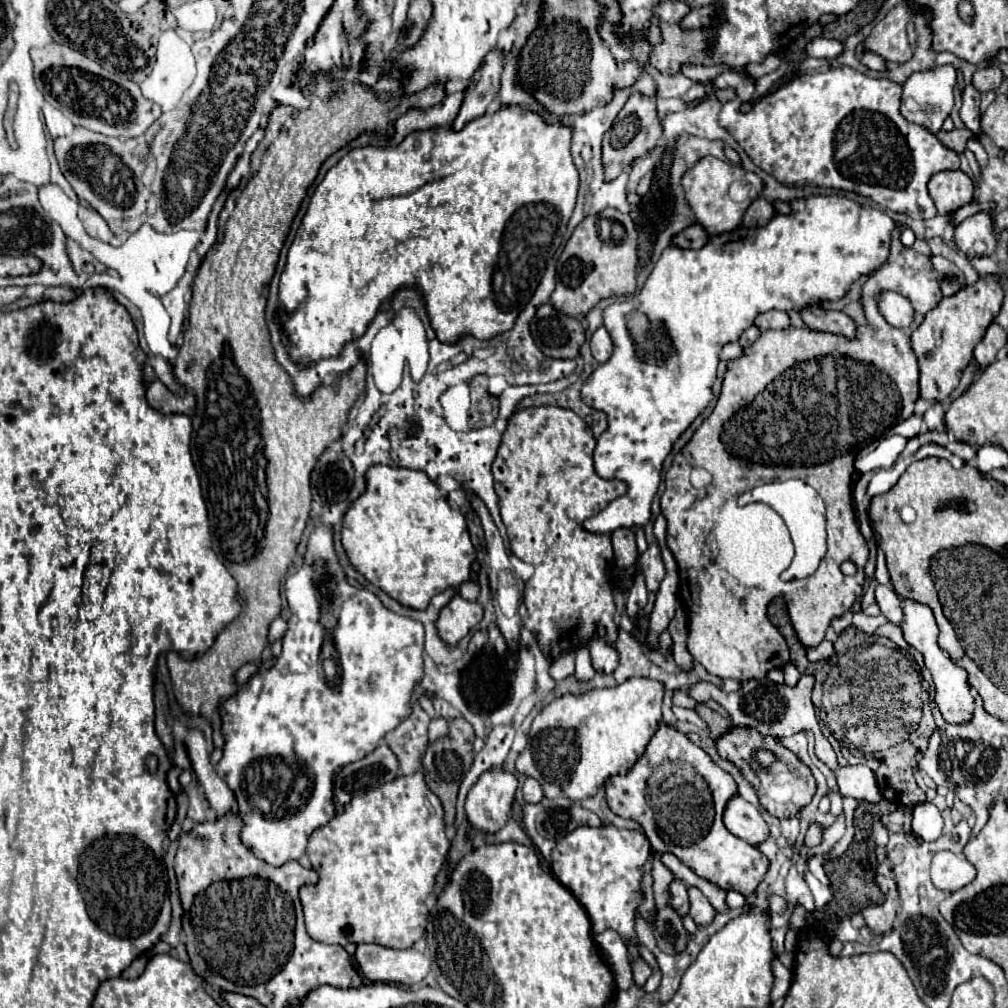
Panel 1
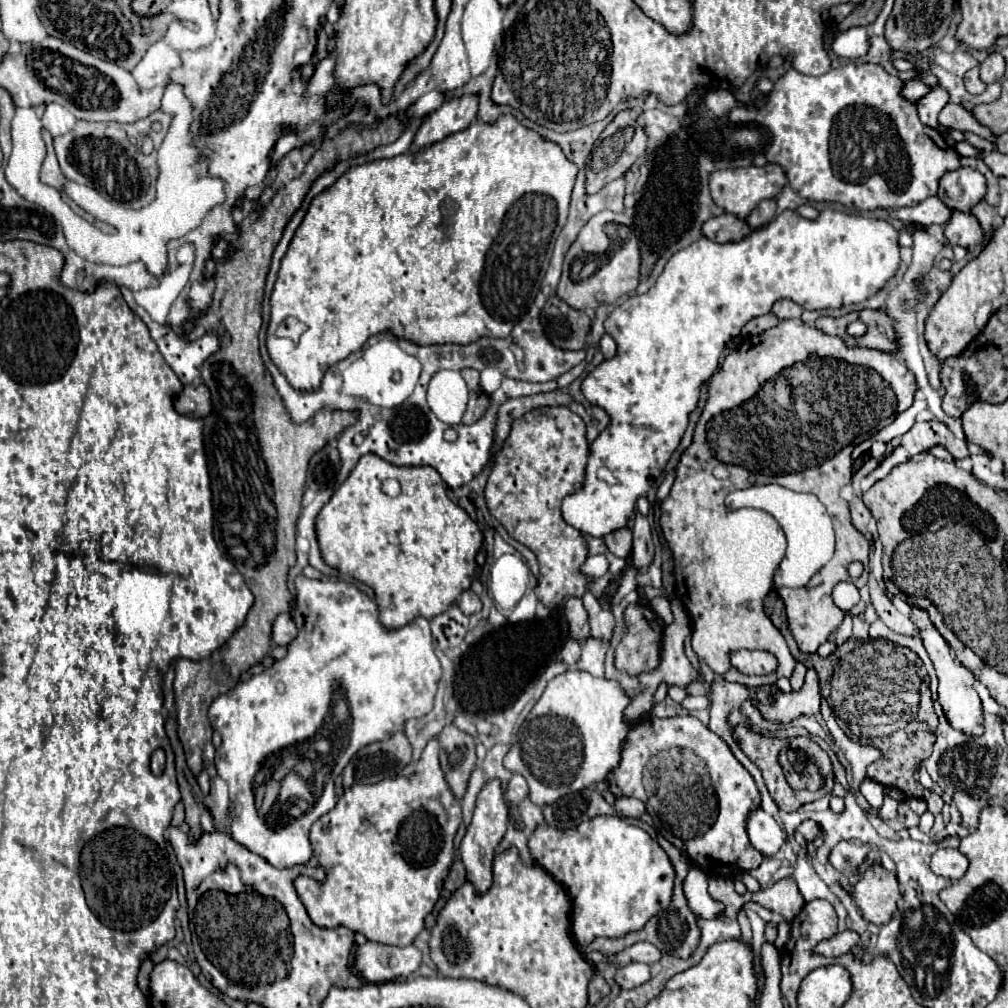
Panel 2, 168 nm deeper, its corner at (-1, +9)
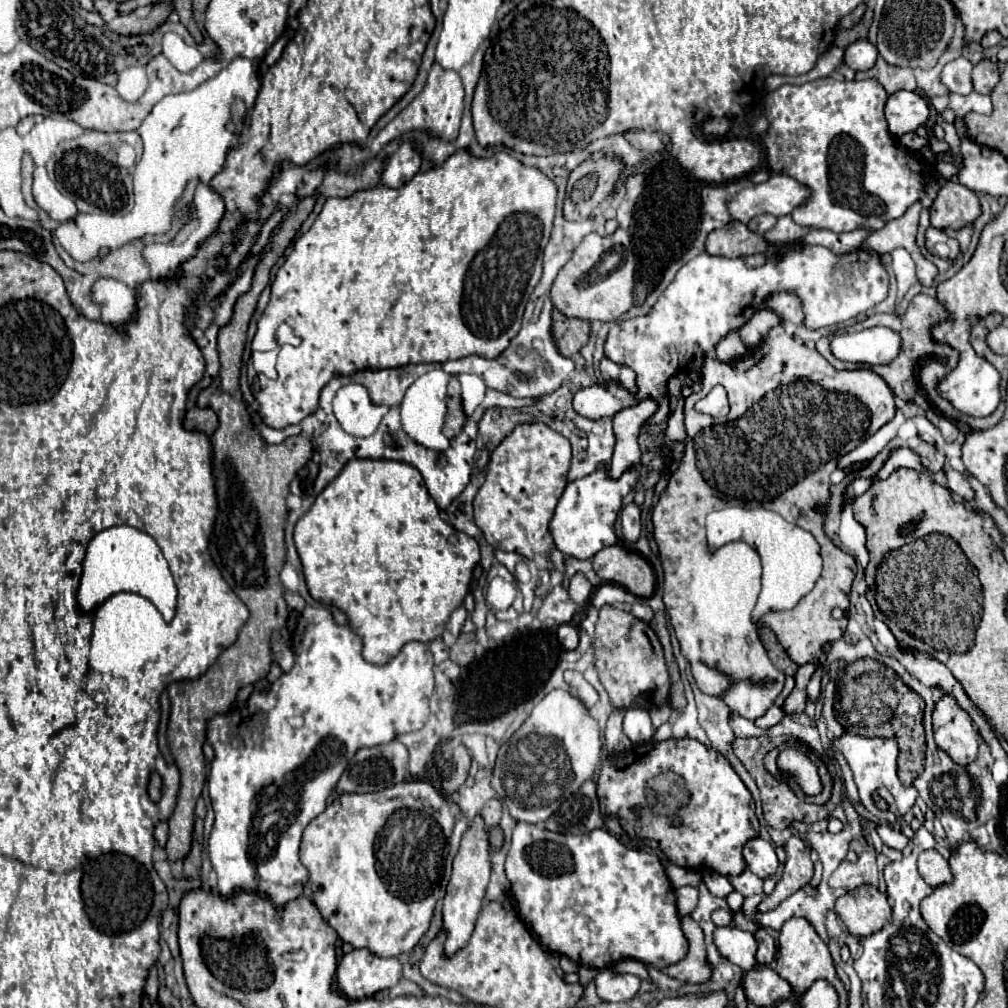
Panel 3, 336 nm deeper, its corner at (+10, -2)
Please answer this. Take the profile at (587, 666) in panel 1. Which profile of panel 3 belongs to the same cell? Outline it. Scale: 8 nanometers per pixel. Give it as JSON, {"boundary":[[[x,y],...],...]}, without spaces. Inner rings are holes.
{"boundary":[[[556,585],[550,595],[544,599],[544,605],[538,611],[538,619],[552,619],[554,623],[572,621],[576,611],[576,603],[570,599],[568,591],[562,585]]]}

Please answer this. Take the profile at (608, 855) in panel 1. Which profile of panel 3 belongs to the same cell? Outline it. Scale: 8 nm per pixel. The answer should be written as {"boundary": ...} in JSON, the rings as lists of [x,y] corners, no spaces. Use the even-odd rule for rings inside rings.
{"boundary":[[[518,823],[506,857],[506,877],[522,919],[532,927],[540,943],[548,951],[562,953],[580,965],[604,969],[618,959],[630,957],[652,967],[664,967],[680,961],[688,951],[688,941],[676,913],[676,897],[660,859],[646,851],[626,847],[606,829],[584,835],[562,835],[542,825]]]}

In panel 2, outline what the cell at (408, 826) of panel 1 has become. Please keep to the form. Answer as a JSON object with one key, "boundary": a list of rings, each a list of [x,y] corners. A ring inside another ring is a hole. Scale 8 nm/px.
{"boundary":[[[431,740],[423,750],[421,760],[413,762],[413,766],[409,764],[401,776],[385,778],[377,784],[353,784],[351,788],[345,788],[337,806],[311,826],[311,846],[327,880],[323,884],[315,884],[311,878],[295,880],[295,888],[307,914],[321,928],[345,926],[353,932],[361,932],[373,942],[409,946],[423,930],[427,914],[431,914],[441,896],[443,882],[453,864],[453,838],[461,822],[461,806],[447,786],[439,766],[437,740]]]}

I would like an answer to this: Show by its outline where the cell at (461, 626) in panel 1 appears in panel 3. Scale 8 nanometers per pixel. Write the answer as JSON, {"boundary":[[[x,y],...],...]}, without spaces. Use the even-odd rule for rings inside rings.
{"boundary":[[[458,607],[456,611],[452,611],[452,615],[450,615],[448,623],[446,623],[446,629],[448,629],[454,637],[458,637],[458,633],[460,633],[460,629],[462,629],[462,625],[464,625],[466,615],[468,615],[468,611],[466,611],[464,607]]]}

